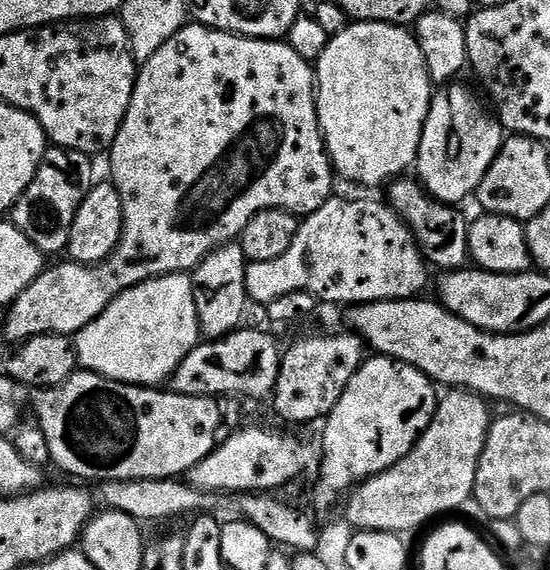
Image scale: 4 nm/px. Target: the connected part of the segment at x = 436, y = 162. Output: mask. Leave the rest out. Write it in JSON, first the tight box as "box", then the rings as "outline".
{"box":[414,82,506,206],"outline":[[[460,82],[449,83],[433,95],[414,168],[420,171],[418,179],[429,196],[444,204],[458,206],[462,198],[475,192],[504,145],[506,133],[503,126],[485,108],[472,97],[471,90],[463,88]]]}

